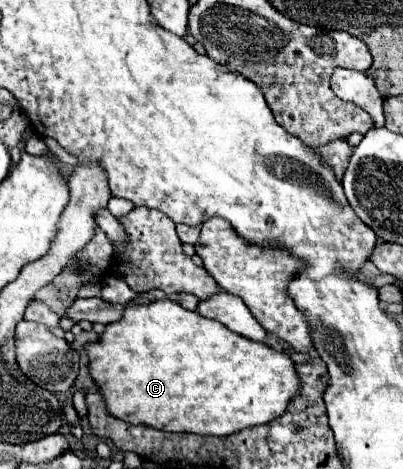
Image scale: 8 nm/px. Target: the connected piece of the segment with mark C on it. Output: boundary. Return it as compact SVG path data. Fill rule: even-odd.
M169 298L155 300L155 302L143 304L143 306L127 306L125 316L121 320L117 320L117 324L105 326L105 332L101 334L101 338L97 342L87 344L85 350L87 350L87 356L89 356L89 374L95 380L95 384L99 386L99 392L103 394L107 412L111 416L117 416L119 420L129 422L129 424L153 426L153 428L165 430L165 432L191 432L191 434L203 434L203 436L205 434L229 436L229 434L235 434L235 432L251 428L251 426L261 426L261 424L267 424L267 422L279 418L287 410L287 404L291 402L291 398L301 388L295 366L293 366L291 358L285 352L277 352L277 350L273 350L273 348L269 348L269 346L265 346L261 342L253 342L253 340L247 340L243 336L235 336L221 322L213 322L209 318L199 316L197 312L185 310L183 306L179 306L177 302L173 302Z

